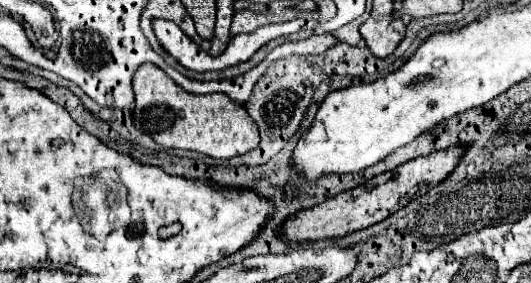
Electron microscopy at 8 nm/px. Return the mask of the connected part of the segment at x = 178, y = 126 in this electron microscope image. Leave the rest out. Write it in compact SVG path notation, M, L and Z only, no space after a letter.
M144 63L134 73L134 125L166 149L192 149L210 157L230 159L258 147L258 127L248 111L224 93L192 95L176 85L160 67Z

